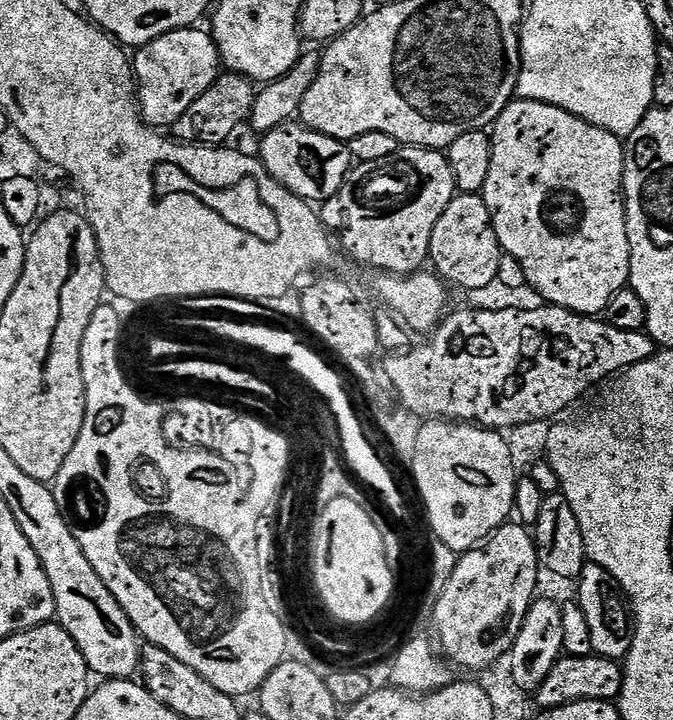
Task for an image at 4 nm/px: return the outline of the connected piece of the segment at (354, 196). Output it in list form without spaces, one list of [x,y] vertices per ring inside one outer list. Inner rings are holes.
[[[404,146],[395,156],[370,167],[357,163],[340,193],[327,197],[322,219],[333,233],[340,232],[345,248],[362,263],[374,264],[390,274],[411,274],[425,267],[434,226],[456,195],[455,170],[443,151]]]

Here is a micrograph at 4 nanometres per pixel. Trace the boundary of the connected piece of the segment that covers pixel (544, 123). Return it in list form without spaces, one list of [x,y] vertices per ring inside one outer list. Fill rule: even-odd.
[[[513,99],[506,110],[497,118],[492,136],[492,166],[486,185],[486,199],[488,207],[496,221],[496,233],[500,245],[505,253],[520,261],[524,267],[529,281],[545,296],[545,301],[551,302],[555,307],[568,308],[572,312],[581,312],[584,316],[599,317],[607,313],[608,303],[622,291],[629,287],[634,271],[634,256],[632,260],[632,236],[628,233],[628,208],[624,205],[624,144],[621,137],[605,128],[591,124],[573,112],[559,108],[554,104],[544,104],[541,100]]]

